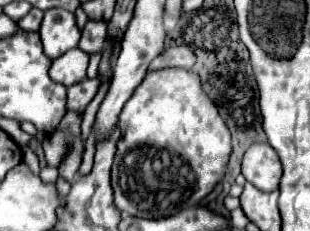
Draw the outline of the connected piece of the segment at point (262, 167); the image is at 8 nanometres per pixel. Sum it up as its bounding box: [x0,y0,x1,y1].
[242,143,282,191]

